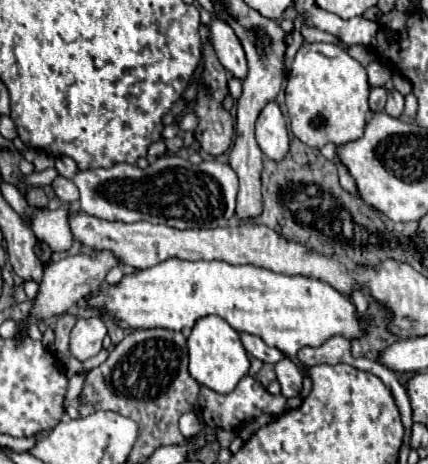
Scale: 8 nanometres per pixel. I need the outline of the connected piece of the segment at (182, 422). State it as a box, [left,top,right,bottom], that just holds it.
[179,413,203,437]

